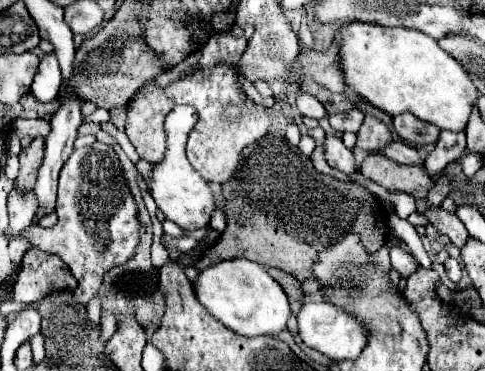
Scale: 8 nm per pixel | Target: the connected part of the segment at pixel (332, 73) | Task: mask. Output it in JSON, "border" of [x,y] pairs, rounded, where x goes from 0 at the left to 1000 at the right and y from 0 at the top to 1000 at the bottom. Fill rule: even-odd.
{"border":[[[691,97],[687,119],[666,140],[654,140],[654,135],[619,137],[616,159],[610,167],[619,194],[608,205],[608,216],[619,218],[629,205],[641,205],[649,221],[666,226],[682,248],[707,248],[711,199],[703,183],[699,113],[703,113],[703,102]]]}

